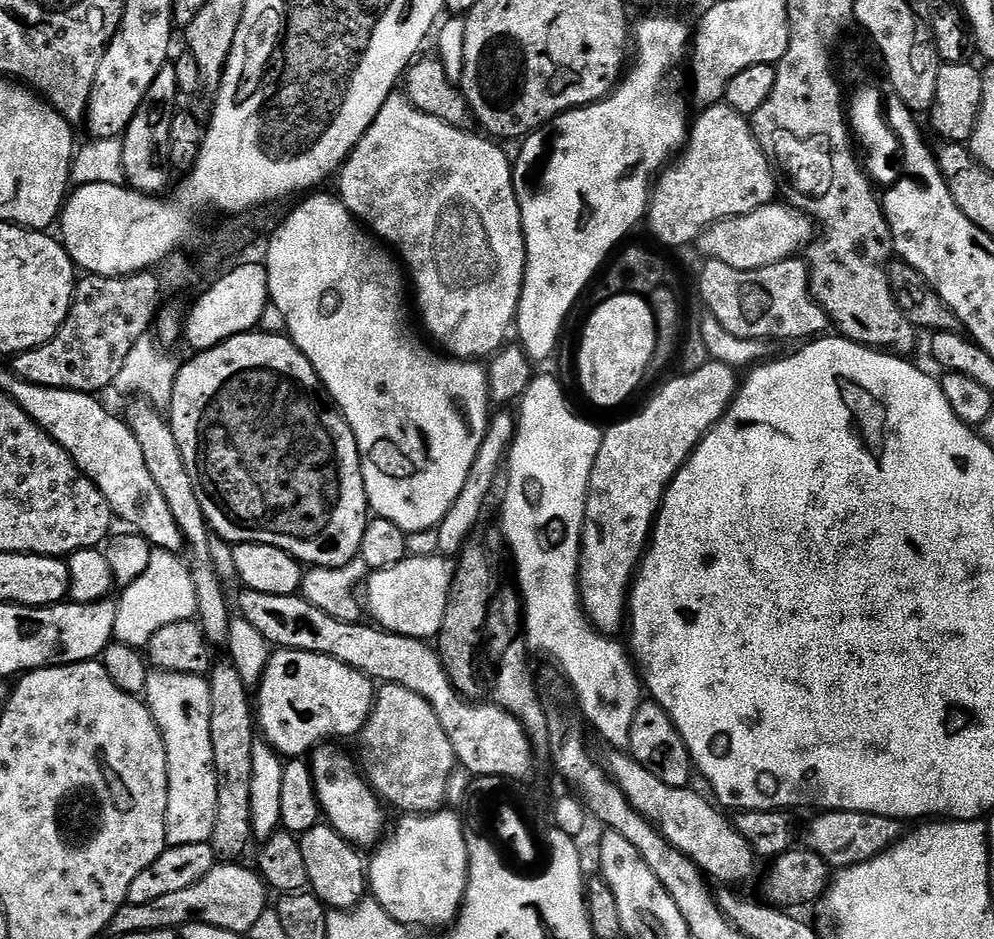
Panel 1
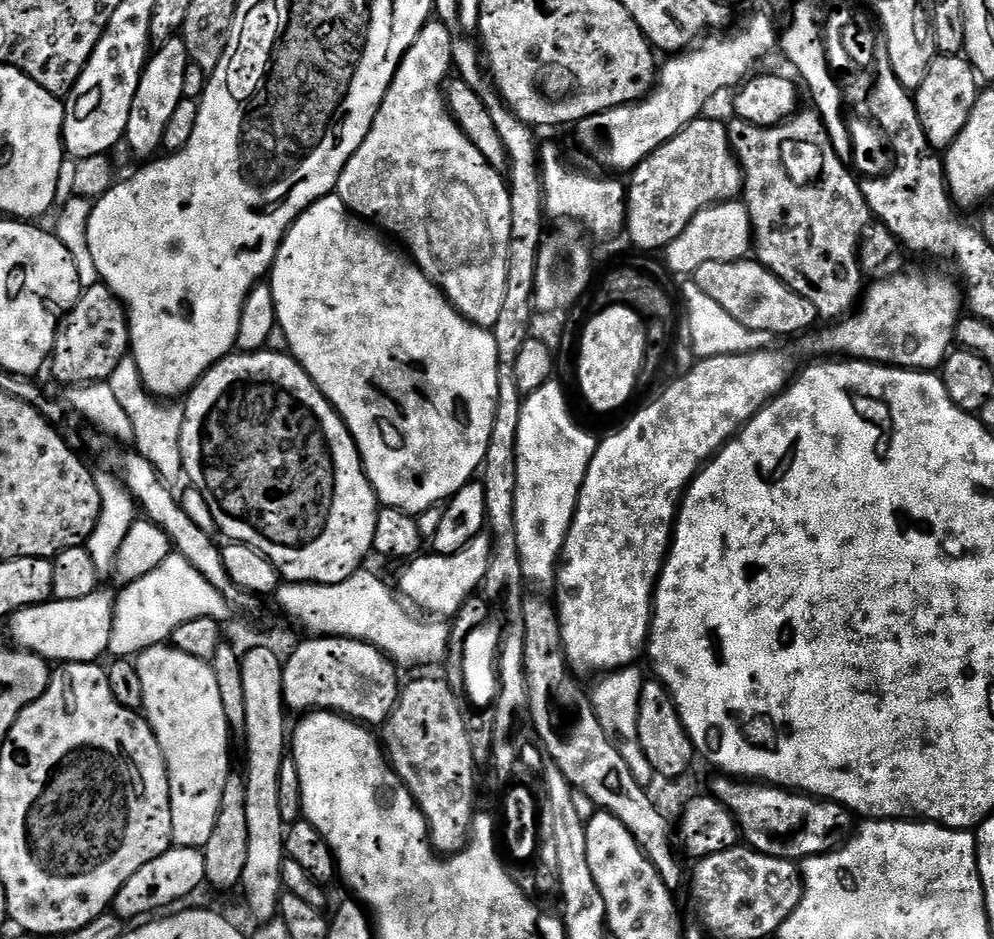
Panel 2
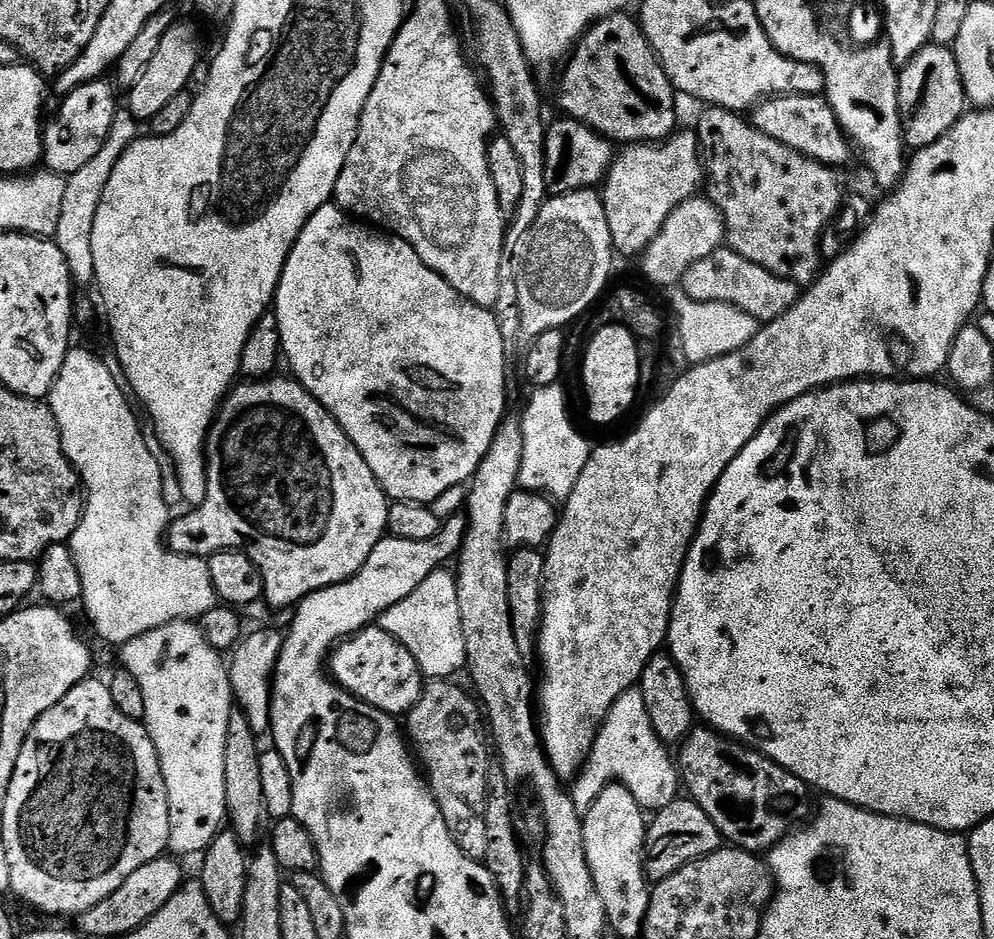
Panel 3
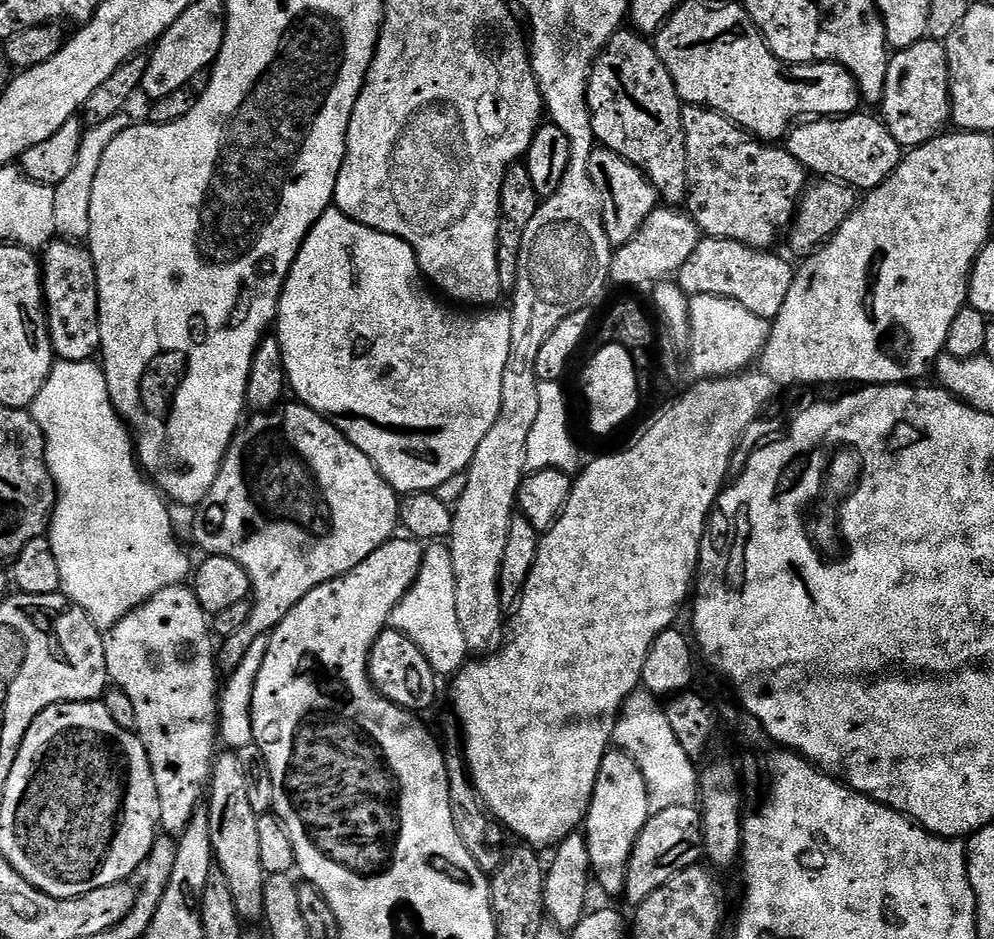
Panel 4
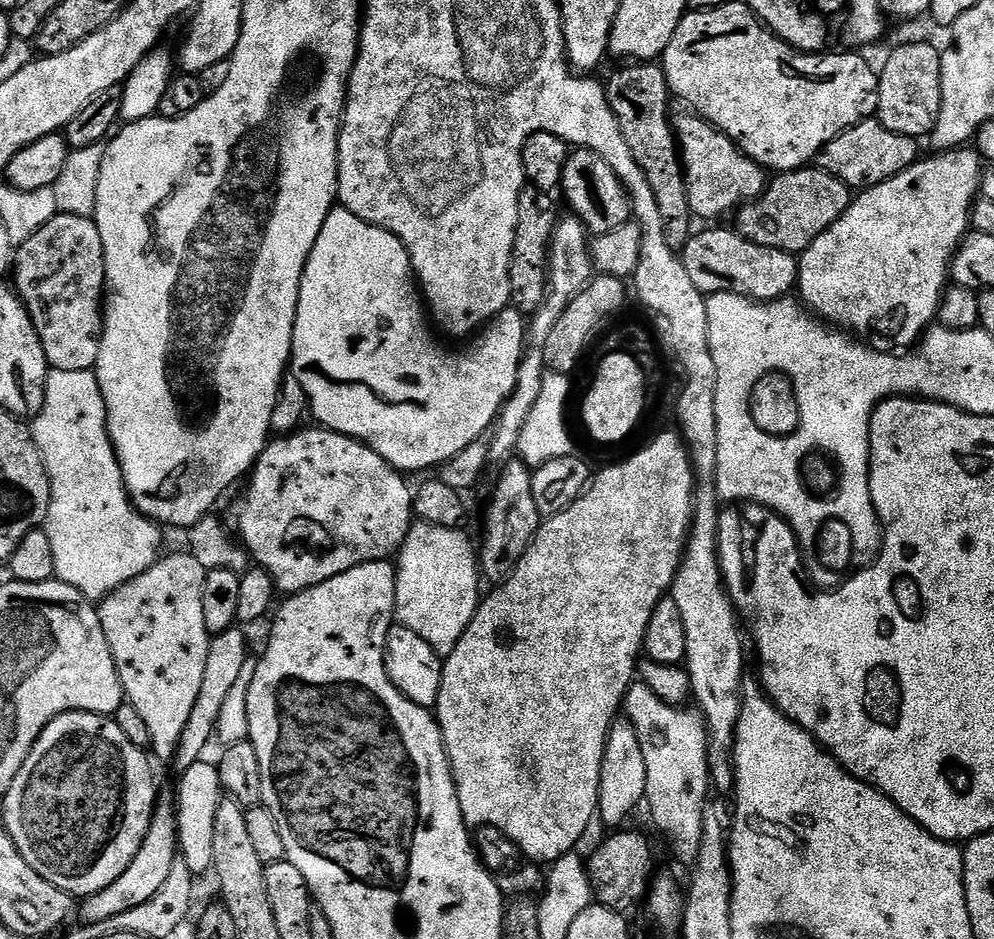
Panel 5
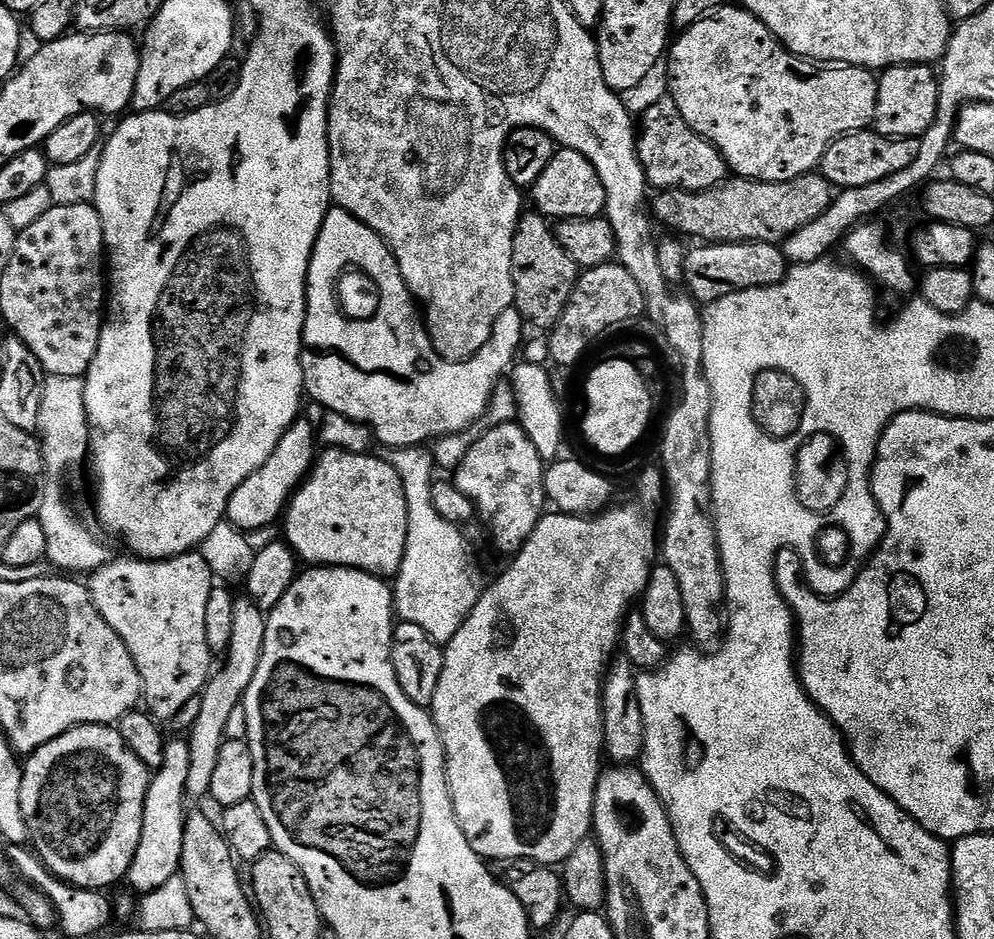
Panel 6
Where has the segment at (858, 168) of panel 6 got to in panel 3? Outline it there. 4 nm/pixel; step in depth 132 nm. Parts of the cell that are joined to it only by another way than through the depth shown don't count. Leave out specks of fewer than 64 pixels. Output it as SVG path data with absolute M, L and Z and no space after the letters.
M793 94L790 96L773 96L759 104L750 112L750 123L762 134L774 138L774 142L782 142L782 146L790 146L794 150L810 158L822 162L828 168L843 169L843 164L848 164L854 157L851 140L842 130L834 110L829 106L827 99L820 94Z

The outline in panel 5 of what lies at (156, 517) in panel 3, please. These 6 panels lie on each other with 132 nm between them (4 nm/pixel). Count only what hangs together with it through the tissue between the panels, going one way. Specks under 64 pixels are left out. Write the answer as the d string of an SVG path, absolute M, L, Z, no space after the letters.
M57 368L49 371L46 378L46 394L44 395L44 405L42 410L36 415L35 420L30 424L32 437L38 446L38 450L42 454L42 462L48 471L50 478L50 506L48 507L48 519L44 521L43 531L48 533L50 538L50 546L54 549L54 570L56 571L55 579L61 580L63 584L74 586L74 590L78 590L90 602L103 602L110 593L116 592L122 586L126 586L134 578L138 578L146 570L150 570L150 566L154 566L156 561L161 559L160 552L160 532L161 525L155 520L148 519L136 511L132 506L132 499L128 497L128 488L124 485L124 475L120 469L120 463L116 457L116 451L112 446L112 439L108 433L108 411L106 404L102 398L100 383L96 381L95 371L83 372L82 370L58 370Z

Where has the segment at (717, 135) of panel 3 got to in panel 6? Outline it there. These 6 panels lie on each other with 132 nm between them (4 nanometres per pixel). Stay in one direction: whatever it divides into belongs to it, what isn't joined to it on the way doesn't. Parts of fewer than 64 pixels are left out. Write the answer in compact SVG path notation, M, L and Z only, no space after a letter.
M670 94L654 101L645 110L644 117L641 120L639 117L636 149L649 185L662 192L705 192L717 188L730 176L728 163L720 151L689 126L686 118L682 118L682 110L678 110L678 102L674 102Z

